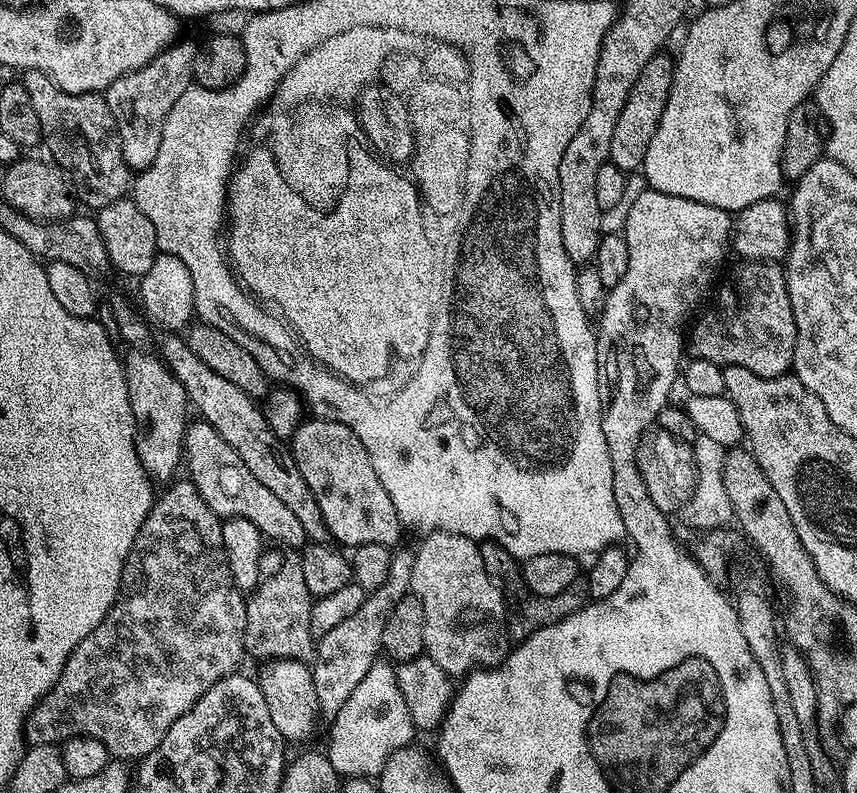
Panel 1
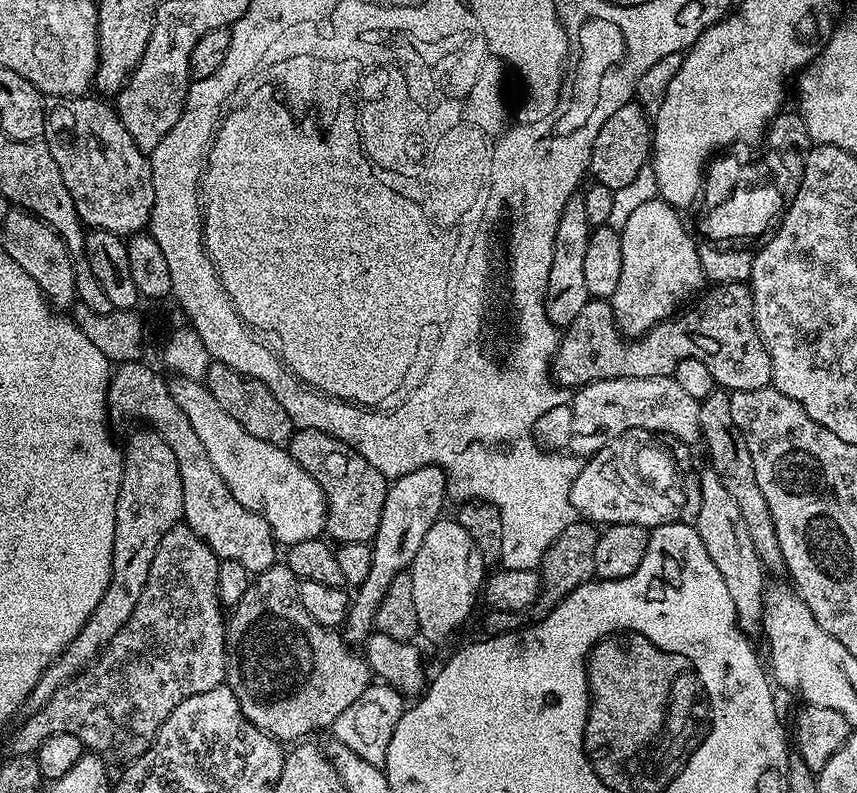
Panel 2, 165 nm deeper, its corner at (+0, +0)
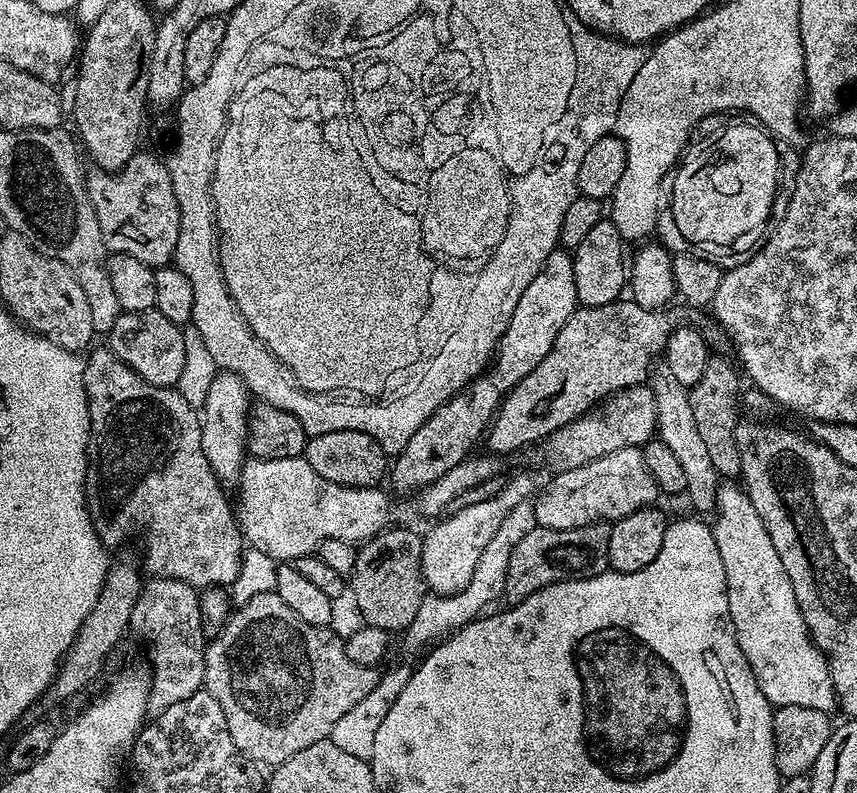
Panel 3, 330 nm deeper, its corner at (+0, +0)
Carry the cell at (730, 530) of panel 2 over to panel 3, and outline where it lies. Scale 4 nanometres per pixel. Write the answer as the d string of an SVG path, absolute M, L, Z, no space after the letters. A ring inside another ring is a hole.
M663 362L657 363L650 372L650 387L654 394L654 406L656 407L656 430L658 438L674 450L678 462L682 465L686 474L686 497L700 512L715 513L716 495L722 483L722 477L718 470L714 470L714 461L707 452L698 426L694 422L694 410L690 406L688 397L689 389L677 382L670 366Z

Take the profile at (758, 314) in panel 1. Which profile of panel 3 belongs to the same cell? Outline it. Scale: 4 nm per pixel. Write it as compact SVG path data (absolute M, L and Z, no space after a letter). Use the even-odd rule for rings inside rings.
M621 298L606 306L577 307L566 326L558 330L550 354L546 354L546 358L542 358L542 362L500 401L486 432L487 451L507 457L508 452L516 452L535 440L547 441L562 426L585 415L596 399L599 401L605 394L643 385L670 334L685 323L685 309L675 308L645 310L631 298Z

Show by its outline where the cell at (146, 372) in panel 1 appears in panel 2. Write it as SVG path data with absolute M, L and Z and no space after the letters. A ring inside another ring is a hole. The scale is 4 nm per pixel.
M155 430L144 431L148 432L134 433L129 438L128 445L123 445L122 448L124 469L116 503L112 573L110 582L106 586L106 594L102 594L102 602L98 602L98 606L94 606L94 614L90 614L90 618L82 626L82 630L78 630L78 634L64 647L62 654L57 656L55 662L44 671L42 678L38 678L34 690L30 690L24 703L24 708L29 713L39 712L42 706L46 706L46 702L50 702L50 698L54 698L54 690L58 690L66 681L77 676L79 672L83 672L99 656L101 648L111 642L114 634L118 634L118 630L122 630L122 626L126 626L134 606L138 606L138 598L146 586L146 578L150 574L150 566L158 554L162 538L176 524L181 523L184 503L182 502L182 474L178 474L178 458L174 458L174 450L170 450L170 446Z

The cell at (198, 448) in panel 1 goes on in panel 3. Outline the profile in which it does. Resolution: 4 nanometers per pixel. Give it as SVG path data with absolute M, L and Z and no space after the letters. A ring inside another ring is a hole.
M95 348L87 353L84 362L83 385L90 410L84 489L88 513L98 538L105 549L113 550L127 542L128 532L140 536L144 543L142 568L149 577L174 578L197 590L230 586L234 578L238 578L246 541L233 505L231 508L227 498L220 493L222 481L214 474L202 450L201 413L192 408L175 387L154 386L130 370L111 348Z

